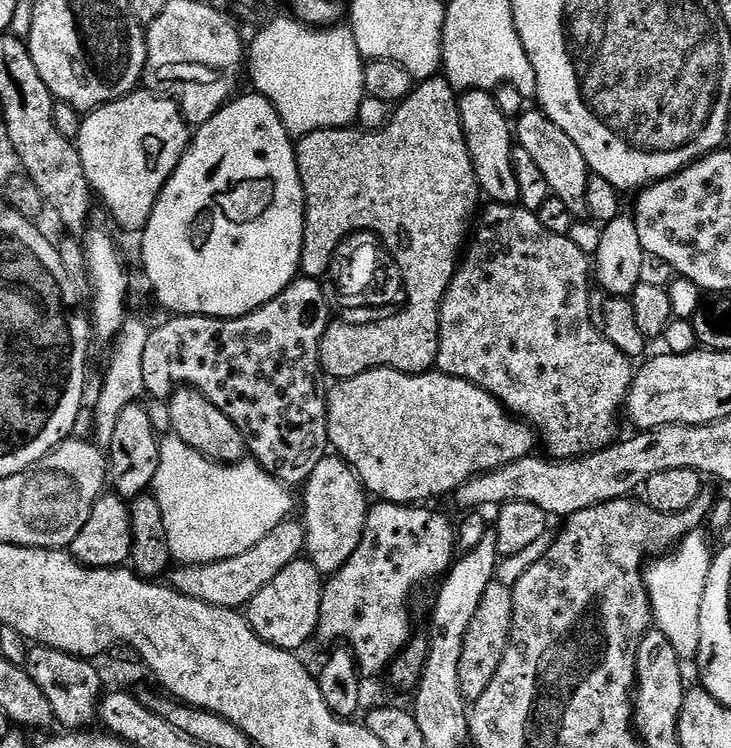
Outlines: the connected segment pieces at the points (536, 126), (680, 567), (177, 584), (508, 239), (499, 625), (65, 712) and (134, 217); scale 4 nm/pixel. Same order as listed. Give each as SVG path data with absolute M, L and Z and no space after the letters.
M524 110L515 121L514 140L519 148L526 150L526 154L530 154L530 158L534 158L534 163L546 177L552 195L562 198L562 202L577 218L587 217L586 182L590 175L588 163L586 158L582 158L582 150L574 146L570 134L566 134L562 126L554 126L554 122L550 122L546 113L539 110L533 110L533 112Z
M703 527L695 528L676 545L671 555L649 563L644 574L644 585L648 587L648 597L652 603L655 631L670 638L674 650L684 662L695 661L700 651L702 594L706 590L706 578L710 578L714 555L714 548L708 545L708 536L704 531Z
M289 518L283 524L279 524L262 542L250 546L242 554L234 558L219 560L213 564L200 564L197 566L180 566L171 573L171 587L181 592L183 596L189 596L195 600L206 602L210 606L219 608L243 609L269 582L274 582L277 574L282 574L290 562L301 559L306 548L306 533L303 523Z
M489 203L487 205L488 213L484 217L479 217L478 223L475 225L474 231L470 236L470 243L467 245L466 251L463 253L462 259L456 269L456 276L450 282L450 286L446 290L444 295L444 301L440 307L440 345L438 346L438 358L436 359L436 368L439 371L446 373L447 376L453 376L454 378L462 378L466 382L470 382L474 386L478 386L482 390L486 390L498 401L503 408L508 409L511 415L515 416L517 420L523 420L537 437L542 441L542 448L544 448L549 457L555 461L564 460L578 460L583 456L590 456L594 452L601 452L604 448L609 447L613 443L616 428L616 415L621 415L622 409L627 405L628 393L632 390L632 378L634 375L634 364L627 356L623 356L622 353L614 346L610 346L610 342L606 342L606 338L602 338L602 334L598 334L598 330L594 326L594 322L590 318L590 302L588 301L588 294L590 291L590 258L586 254L582 254L582 250L578 250L578 246L574 246L571 235L559 236L558 234L550 234L550 230L546 230L546 226L542 226L539 215L525 208L521 208L515 204L494 204Z
M493 582L486 587L486 592L471 619L462 647L462 658L458 665L458 683L464 699L474 702L486 694L486 686L494 682L498 666L512 641L512 623L514 622L514 598L512 589Z
M32 646L28 649L27 669L30 678L38 682L38 690L46 694L52 707L52 715L68 730L88 730L97 723L100 715L100 672L88 658L71 656L62 650Z
M137 90L130 96L123 96L120 100L87 113L82 119L82 130L74 143L80 151L84 177L90 182L99 203L101 200L108 207L113 222L122 231L140 234L150 222L150 214L158 202L160 192L184 157L190 143L190 128L174 101L147 90Z

